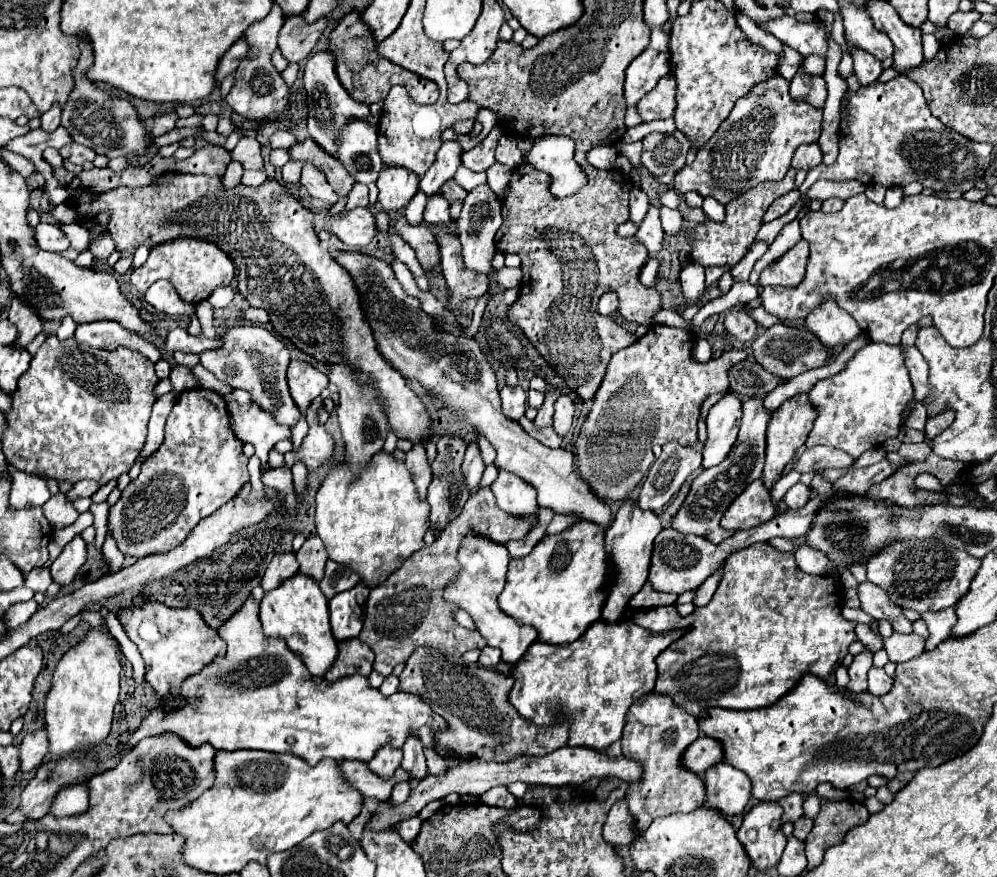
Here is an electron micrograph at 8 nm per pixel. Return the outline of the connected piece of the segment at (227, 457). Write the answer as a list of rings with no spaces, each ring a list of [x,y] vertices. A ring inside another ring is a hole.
[[[205,388],[187,390],[177,398],[167,418],[165,442],[153,456],[149,456],[141,464],[141,474],[137,476],[137,480],[133,480],[121,492],[119,502],[109,508],[109,530],[113,532],[119,550],[135,558],[173,550],[187,538],[187,534],[201,518],[213,514],[231,498],[235,498],[247,482],[249,482],[247,456],[243,454],[243,442],[237,440],[237,436],[231,430],[229,412],[223,396]]]

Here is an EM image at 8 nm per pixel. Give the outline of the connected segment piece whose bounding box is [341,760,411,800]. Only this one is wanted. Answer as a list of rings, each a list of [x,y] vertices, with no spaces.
[[[345,760],[341,762],[341,768],[347,776],[347,780],[357,788],[361,790],[363,796],[373,796],[377,800],[387,800],[389,794],[391,794],[391,788],[397,784],[397,782],[409,782],[409,774],[405,774],[405,770],[399,770],[395,772],[393,778],[381,778],[377,774],[373,774],[369,770],[369,766],[365,762],[353,762],[353,760]]]

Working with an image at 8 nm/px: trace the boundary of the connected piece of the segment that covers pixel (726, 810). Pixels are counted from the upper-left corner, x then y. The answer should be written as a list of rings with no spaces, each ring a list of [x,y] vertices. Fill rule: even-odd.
[[[721,762],[709,768],[703,776],[705,782],[705,806],[713,806],[723,816],[741,814],[751,798],[751,782],[733,766]]]

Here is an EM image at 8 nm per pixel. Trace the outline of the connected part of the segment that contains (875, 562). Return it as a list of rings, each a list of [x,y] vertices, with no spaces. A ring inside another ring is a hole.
[[[913,538],[885,546],[885,550],[877,552],[877,556],[869,558],[865,570],[867,580],[883,588],[897,606],[923,614],[927,610],[935,612],[953,606],[969,590],[969,584],[975,578],[979,566],[981,560],[965,554],[965,550],[945,546],[933,538]]]

